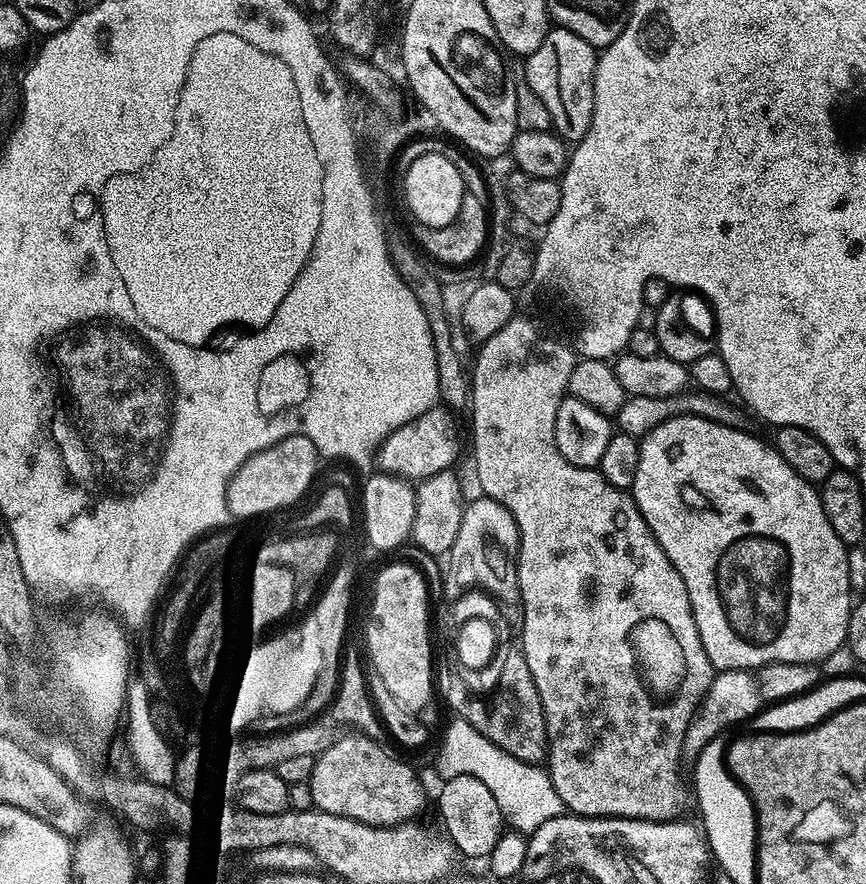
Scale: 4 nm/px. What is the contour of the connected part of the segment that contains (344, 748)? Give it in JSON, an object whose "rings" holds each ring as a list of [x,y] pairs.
{"rings":[[[350,734],[319,753],[313,776],[311,802],[330,814],[374,825],[396,825],[419,817],[424,808],[424,788],[404,760],[391,756],[385,745],[361,734]]]}

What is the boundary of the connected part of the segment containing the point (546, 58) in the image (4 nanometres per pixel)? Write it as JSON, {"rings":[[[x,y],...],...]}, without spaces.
{"rings":[[[549,27],[546,38],[538,50],[526,57],[523,69],[528,75],[534,94],[542,98],[546,110],[550,110],[552,127],[565,142],[578,142],[590,130],[594,114],[594,78],[596,77],[597,49],[587,44],[569,28]]]}

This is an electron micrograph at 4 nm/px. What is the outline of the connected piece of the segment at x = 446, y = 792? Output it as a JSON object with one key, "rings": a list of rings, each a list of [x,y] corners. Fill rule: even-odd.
{"rings":[[[459,776],[443,781],[440,788],[440,816],[443,831],[454,842],[457,853],[464,856],[482,856],[488,858],[494,850],[495,843],[505,831],[504,815],[498,810],[498,802],[494,802],[494,794],[486,790],[483,782],[473,776]]]}

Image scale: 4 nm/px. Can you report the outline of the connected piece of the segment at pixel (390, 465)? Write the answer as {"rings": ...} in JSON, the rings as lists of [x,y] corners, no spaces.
{"rings":[[[437,406],[423,412],[414,422],[406,422],[406,426],[394,430],[394,434],[390,434],[380,443],[374,457],[375,467],[381,473],[398,476],[409,482],[419,482],[430,478],[430,474],[449,471],[457,463],[456,455],[460,452],[460,444],[456,441],[456,424],[452,421],[452,416],[451,411]]]}

